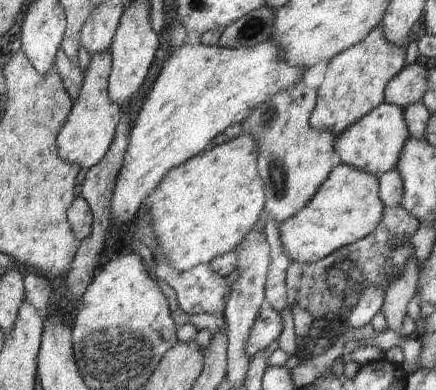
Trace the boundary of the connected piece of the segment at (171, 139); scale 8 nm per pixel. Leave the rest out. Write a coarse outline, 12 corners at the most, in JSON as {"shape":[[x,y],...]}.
{"shape":[[273,40],[182,44],[128,132],[124,227],[168,171],[308,69]]}

